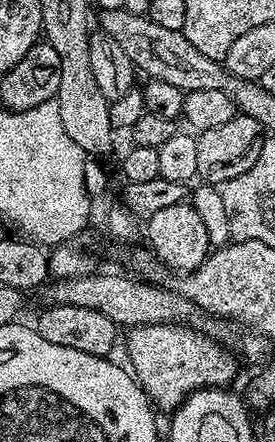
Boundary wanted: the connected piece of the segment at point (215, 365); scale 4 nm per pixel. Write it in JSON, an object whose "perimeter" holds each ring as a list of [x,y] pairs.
{"perimeter":[[[161,323],[131,327],[127,335],[130,336],[126,339],[126,355],[130,358],[132,374],[159,412],[172,413],[193,391],[200,391],[203,387],[225,388],[238,375],[239,356],[229,346],[219,343],[197,327],[184,323]]]}

